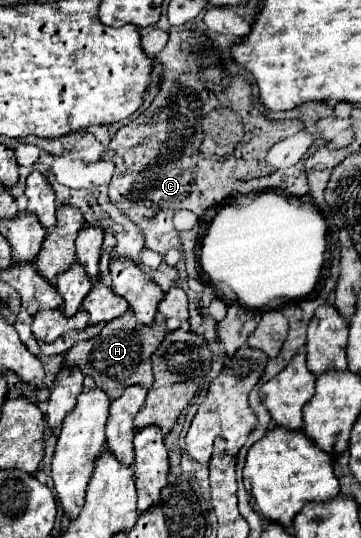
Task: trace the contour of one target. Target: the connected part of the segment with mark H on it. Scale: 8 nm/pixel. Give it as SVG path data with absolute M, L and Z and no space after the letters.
M128 310L128 312L124 312L124 316L118 316L116 320L108 322L98 336L86 340L86 342L74 344L64 354L64 364L62 366L66 366L66 368L78 366L84 374L90 374L94 378L94 382L104 392L108 392L110 400L114 400L128 386L136 386L136 384L142 386L142 388L152 386L154 376L152 376L150 356L158 350L164 336L166 336L166 322L160 314L156 316L156 320L150 326L144 326L144 324L136 322L132 310Z

